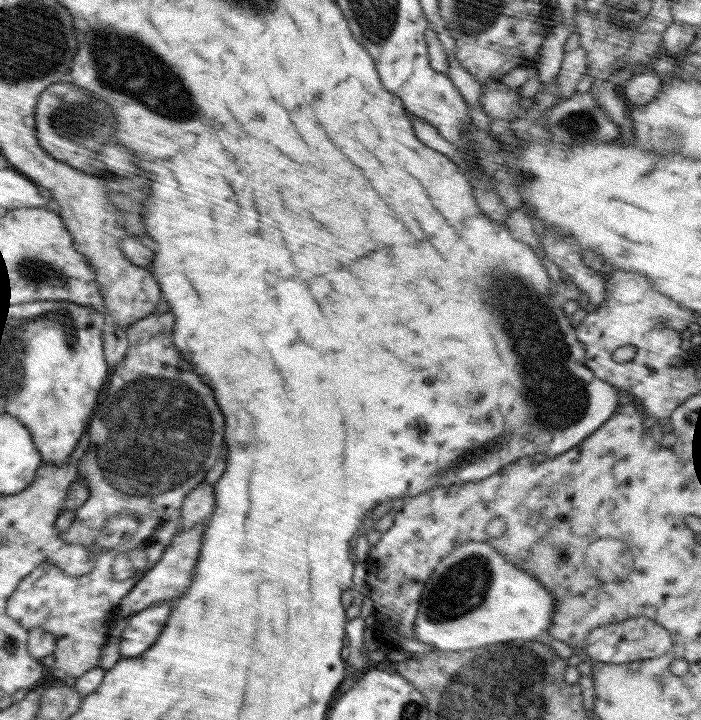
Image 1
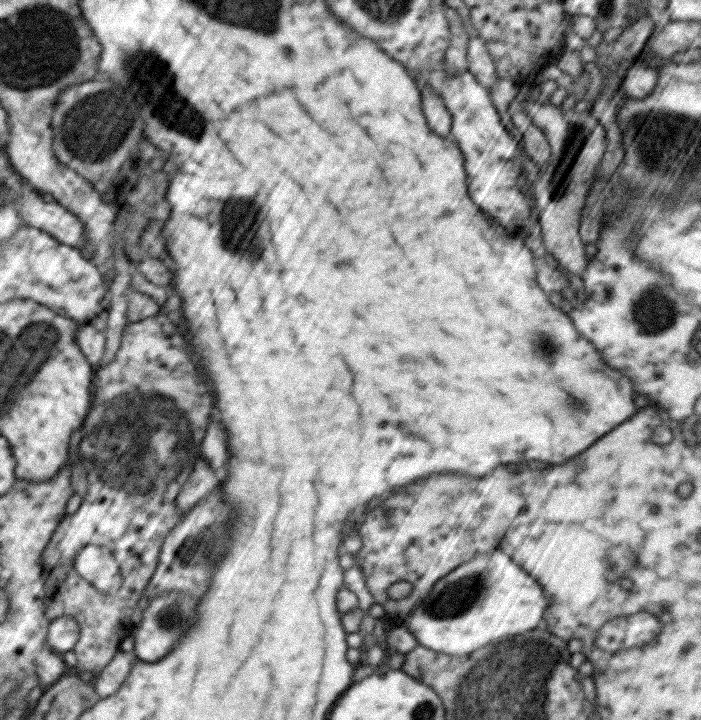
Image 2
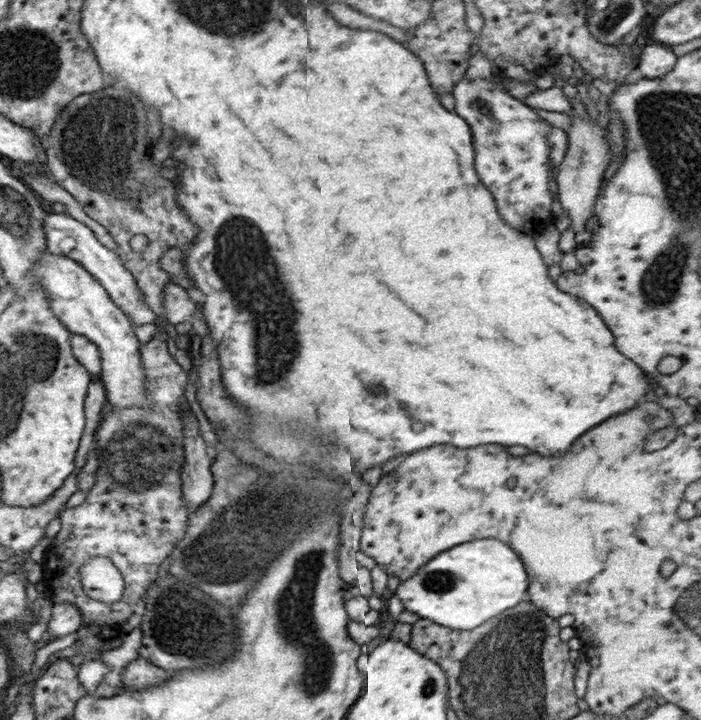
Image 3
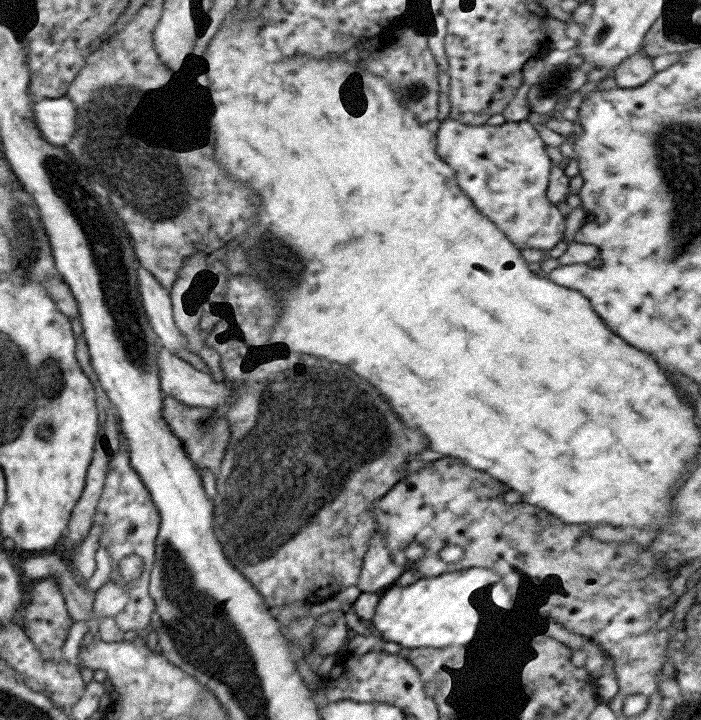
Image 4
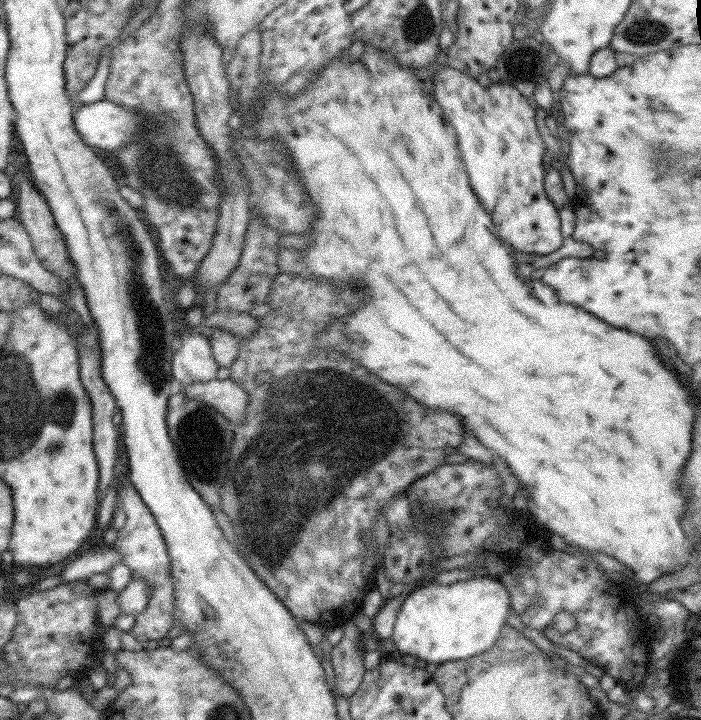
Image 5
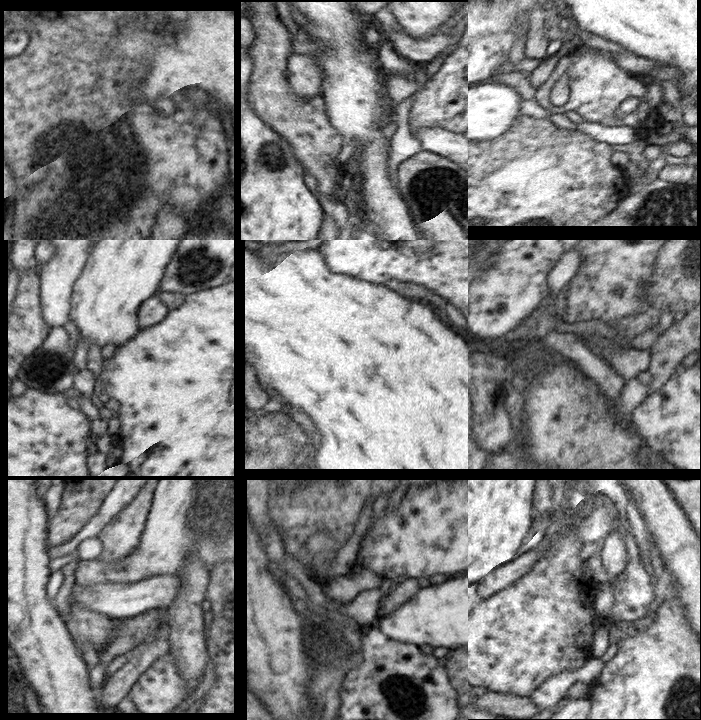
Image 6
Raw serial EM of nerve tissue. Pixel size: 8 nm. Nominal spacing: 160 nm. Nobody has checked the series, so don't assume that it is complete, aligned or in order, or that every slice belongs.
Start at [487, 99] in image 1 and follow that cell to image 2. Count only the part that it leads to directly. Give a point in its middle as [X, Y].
[578, 140]

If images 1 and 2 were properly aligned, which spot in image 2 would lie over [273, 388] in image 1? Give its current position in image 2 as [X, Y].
[262, 397]

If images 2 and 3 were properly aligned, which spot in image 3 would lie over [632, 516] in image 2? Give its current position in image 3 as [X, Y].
[619, 497]

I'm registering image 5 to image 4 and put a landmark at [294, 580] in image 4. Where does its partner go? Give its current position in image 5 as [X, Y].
[312, 600]

